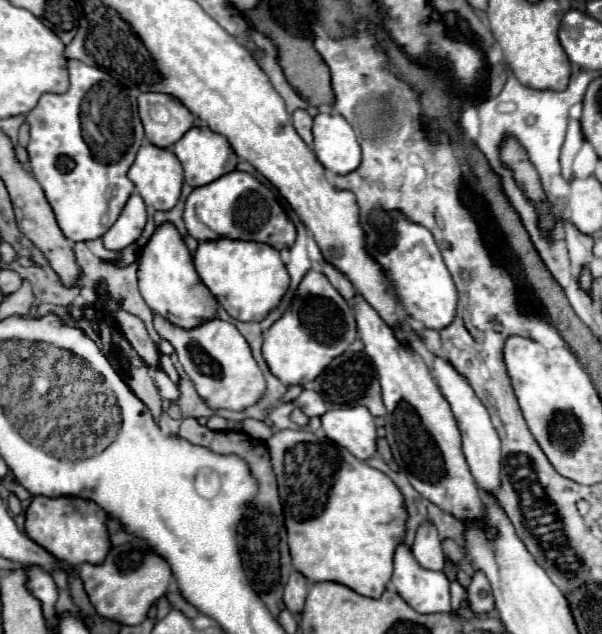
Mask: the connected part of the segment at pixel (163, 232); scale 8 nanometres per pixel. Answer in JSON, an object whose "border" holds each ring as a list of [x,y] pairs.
{"border":[[[166,222],[156,226],[154,234],[146,246],[138,252],[138,286],[144,302],[160,316],[172,320],[176,326],[194,328],[206,320],[216,318],[218,302],[208,288],[202,286],[202,280],[194,268],[192,254],[186,246],[184,236],[176,230],[174,224]]]}

